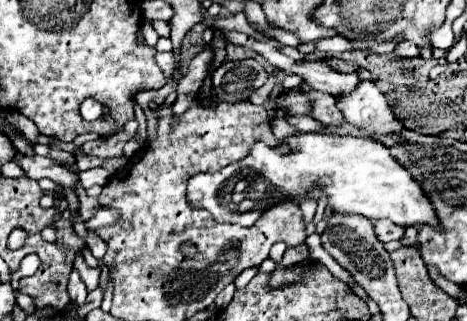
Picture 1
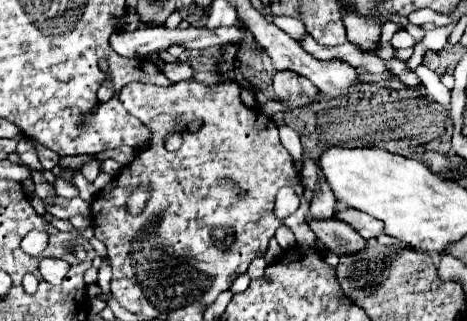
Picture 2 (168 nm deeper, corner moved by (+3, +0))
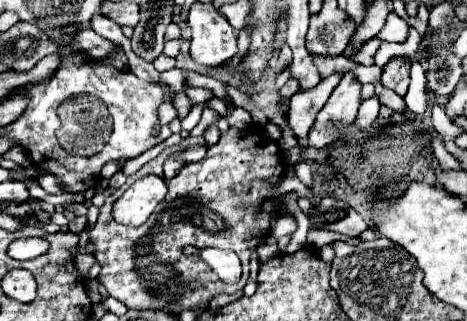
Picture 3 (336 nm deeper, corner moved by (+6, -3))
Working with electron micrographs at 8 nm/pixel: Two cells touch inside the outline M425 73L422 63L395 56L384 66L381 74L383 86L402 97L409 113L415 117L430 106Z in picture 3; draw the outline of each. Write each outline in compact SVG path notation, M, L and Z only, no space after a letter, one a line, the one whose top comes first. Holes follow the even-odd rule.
M395 56L390 59L381 74L383 86L404 98L410 84L410 66L411 60L407 57Z
M411 61L410 84L403 99L409 113L415 117L423 114L430 106L425 73L425 66L422 63Z

